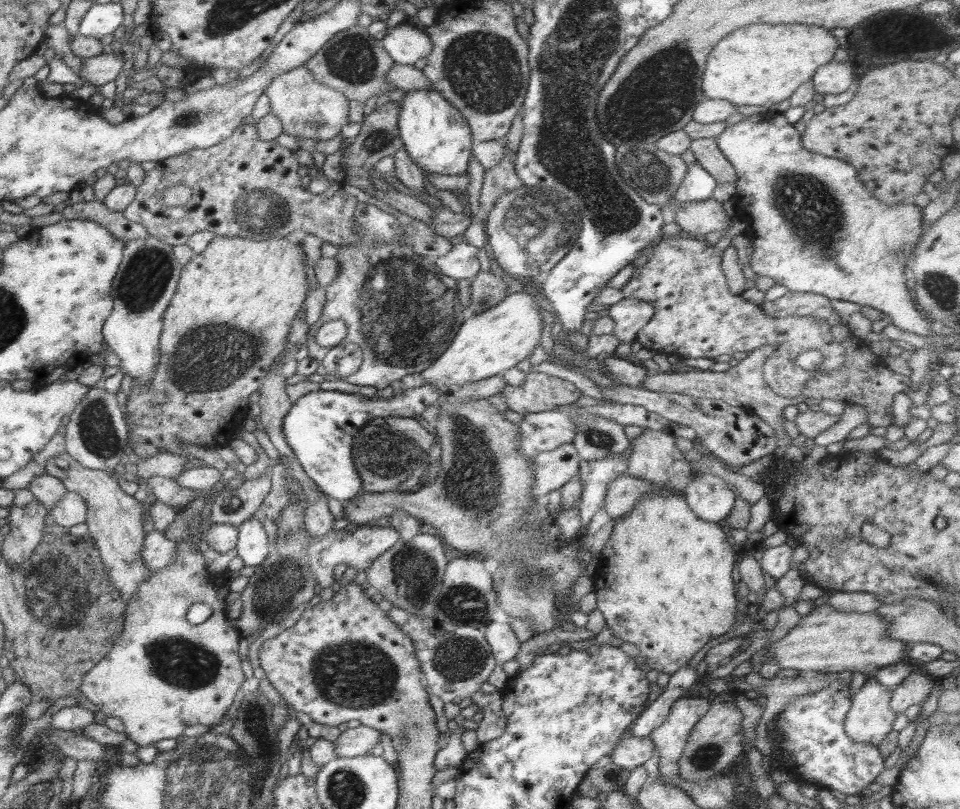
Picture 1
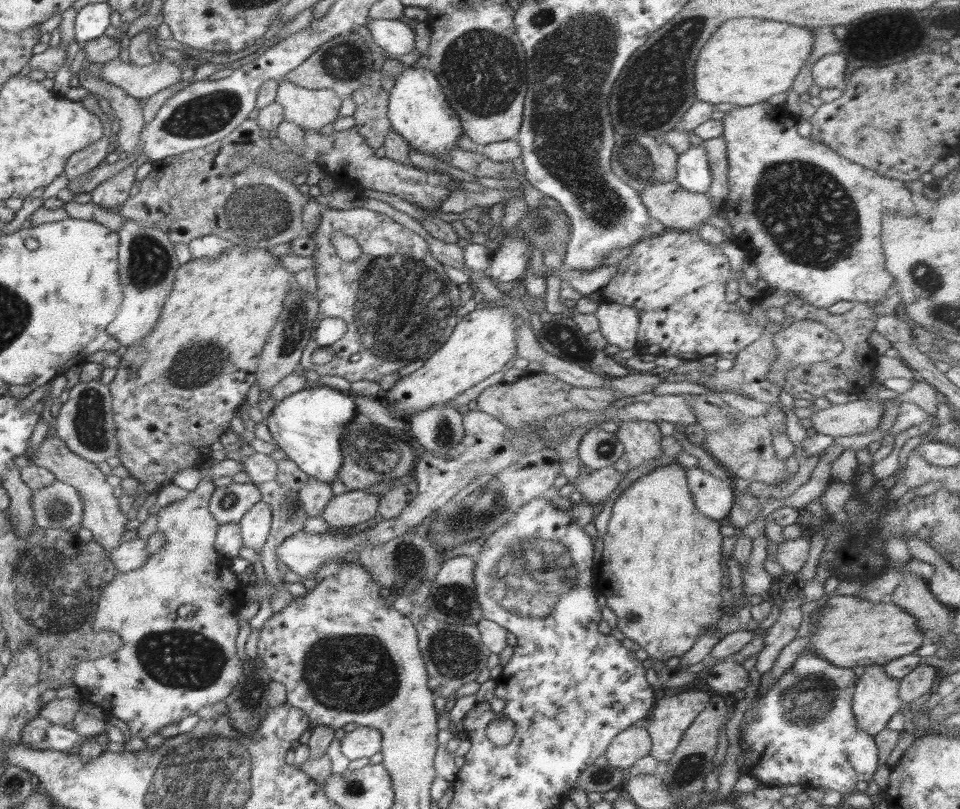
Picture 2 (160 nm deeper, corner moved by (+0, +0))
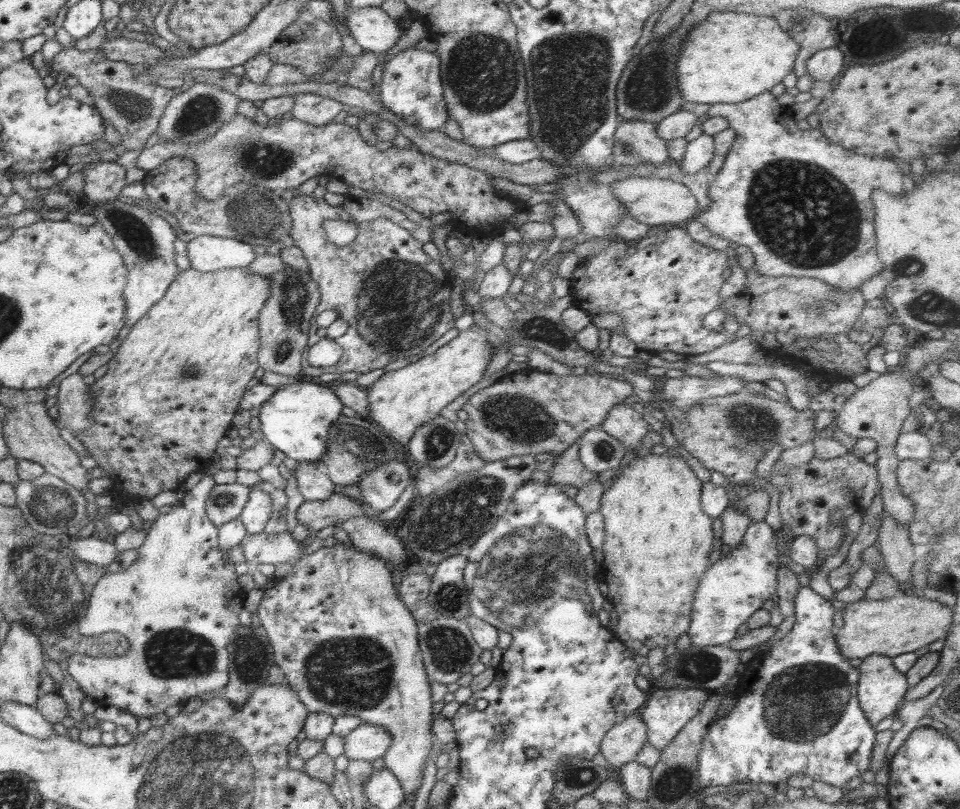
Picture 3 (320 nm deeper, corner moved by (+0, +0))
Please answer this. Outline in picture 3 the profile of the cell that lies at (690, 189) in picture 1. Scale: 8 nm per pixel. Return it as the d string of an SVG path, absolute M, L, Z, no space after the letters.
M702 133L698 138L687 141L684 158L679 161L684 177L692 176L706 168L713 159L715 151L713 136Z

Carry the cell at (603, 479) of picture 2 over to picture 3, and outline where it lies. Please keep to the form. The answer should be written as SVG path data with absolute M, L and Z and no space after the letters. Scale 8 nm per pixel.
M576 442L559 454L556 464L548 471L548 476L551 482L559 487L570 484L578 488L596 481L598 472L590 472L582 464L579 459L579 443Z

